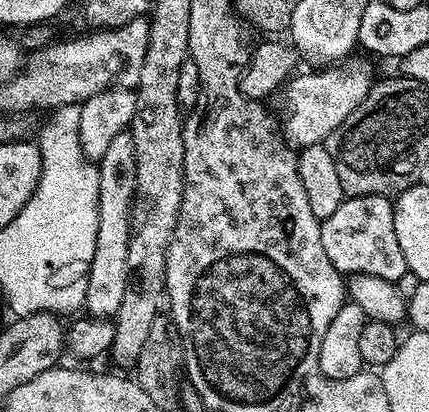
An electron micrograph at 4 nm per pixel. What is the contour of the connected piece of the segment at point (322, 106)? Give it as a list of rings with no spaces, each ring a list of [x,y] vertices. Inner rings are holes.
[[[336,67],[333,73],[304,73],[293,76],[287,82],[288,89],[288,110],[284,113],[284,121],[282,117],[282,132],[293,146],[303,147],[306,145],[319,145],[327,142],[328,136],[335,134],[347,117],[358,107],[358,103],[362,103],[362,99],[366,99],[366,95],[372,90],[374,77],[371,77],[364,69],[340,69],[344,67]]]

